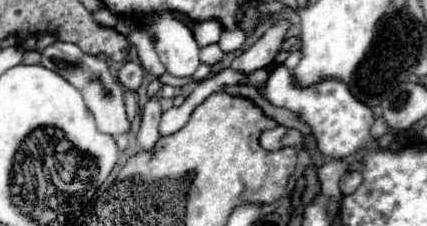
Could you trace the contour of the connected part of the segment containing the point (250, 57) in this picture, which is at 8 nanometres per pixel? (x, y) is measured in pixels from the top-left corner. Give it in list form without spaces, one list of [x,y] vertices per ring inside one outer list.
[[[278,20],[274,22],[266,34],[254,44],[250,46],[244,54],[240,54],[234,62],[232,62],[232,70],[238,70],[238,72],[244,72],[244,74],[252,74],[260,68],[266,68],[268,64],[274,62],[276,54],[278,54],[278,48],[284,40],[284,34],[288,30],[288,22],[286,20]]]

